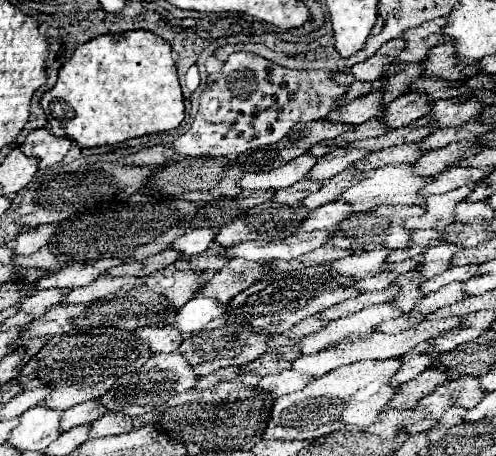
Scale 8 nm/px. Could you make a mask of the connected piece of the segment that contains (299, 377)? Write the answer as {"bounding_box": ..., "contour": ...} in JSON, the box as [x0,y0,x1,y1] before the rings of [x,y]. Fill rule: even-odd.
{"bounding_box":[258,370,313,397],"contour":[[[285,370],[279,374],[262,377],[258,386],[273,397],[279,397],[303,389],[313,380],[313,377],[296,370]]]}

